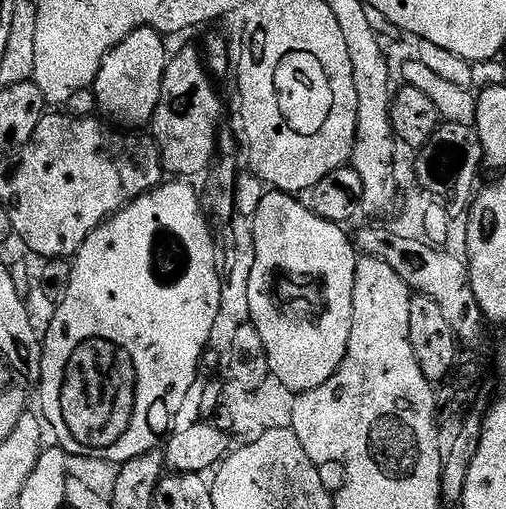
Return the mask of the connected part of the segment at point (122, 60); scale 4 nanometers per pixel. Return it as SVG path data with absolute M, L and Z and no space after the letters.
M136 29L134 33L127 35L127 39L123 39L123 43L105 54L91 88L97 97L98 110L102 114L105 112L106 118L114 117L129 125L152 122L167 64L165 41L166 38L153 29Z

